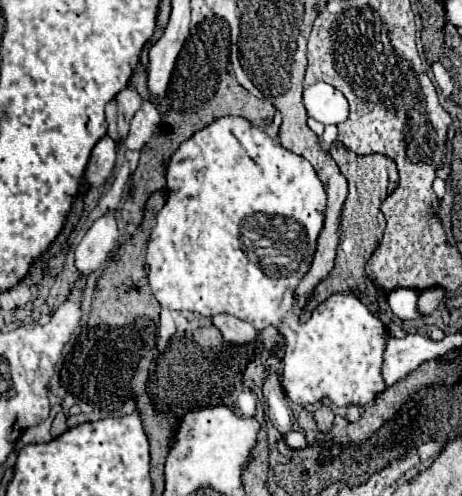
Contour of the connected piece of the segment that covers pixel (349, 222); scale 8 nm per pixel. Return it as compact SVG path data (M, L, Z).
M349 153L347 171L345 171L345 177L349 181L349 195L347 195L347 201L345 201L343 213L341 213L341 239L339 239L339 247L337 247L335 267L315 287L315 291L311 293L309 301L305 303L305 307L299 315L299 321L307 321L313 313L313 309L321 301L325 301L325 297L329 297L333 293L351 293L353 289L347 283L349 279L355 279L355 283L365 281L365 263L369 261L369 257L377 249L386 226L384 215L380 209L381 203L387 197L387 167L385 167L385 161L387 161L385 155L355 155L355 153Z

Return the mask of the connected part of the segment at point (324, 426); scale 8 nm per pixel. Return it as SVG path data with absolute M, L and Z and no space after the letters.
M319 407L319 409L315 411L315 421L317 421L317 429L319 429L321 433L329 431L331 425L333 425L333 413L331 413L331 409L329 409L329 407Z

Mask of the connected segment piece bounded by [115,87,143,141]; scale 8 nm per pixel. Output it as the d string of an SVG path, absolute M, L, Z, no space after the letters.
M125 87L115 99L119 103L119 139L117 141L123 141L125 133L129 131L129 121L141 107L143 99L139 97L139 93L133 87Z

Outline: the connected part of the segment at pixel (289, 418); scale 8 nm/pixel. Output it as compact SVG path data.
M271 355L267 369L269 369L269 377L263 383L263 395L265 395L265 403L269 407L269 421L273 423L273 427L281 433L291 431L293 427L293 411L289 407L289 401L285 399L283 391L281 391L281 383L275 375L275 369L279 365L279 357Z

